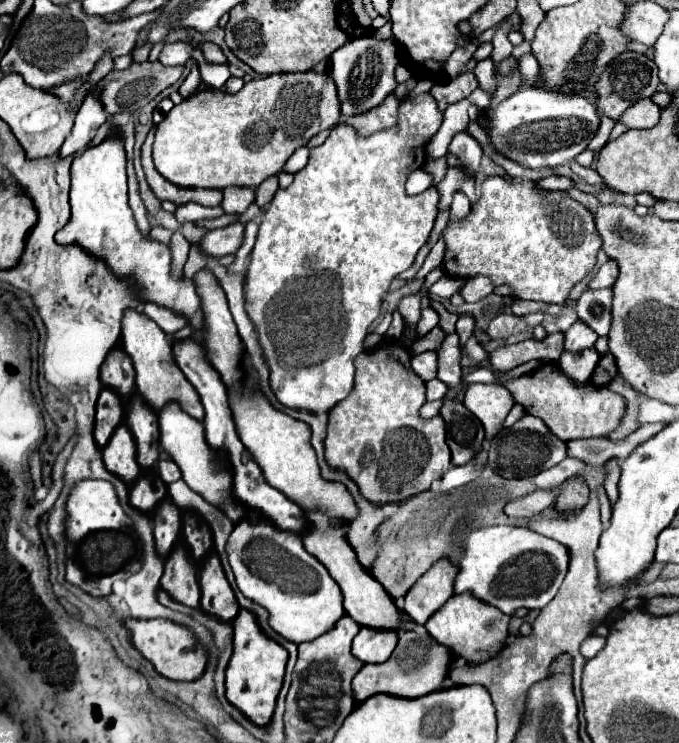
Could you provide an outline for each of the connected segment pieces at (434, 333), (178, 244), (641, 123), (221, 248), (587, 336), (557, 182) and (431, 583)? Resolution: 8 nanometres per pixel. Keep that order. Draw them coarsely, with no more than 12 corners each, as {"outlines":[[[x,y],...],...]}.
{"outlines":[[[436,326],[412,344],[412,352],[438,350],[444,330]],[[182,232],[172,234],[172,272],[182,276],[188,242]],[[638,100],[620,118],[628,128],[654,128],[660,106]],[[230,224],[210,230],[200,248],[208,256],[234,254],[244,226]],[[582,322],[566,332],[564,350],[582,352],[594,346],[598,336]],[[564,176],[538,180],[542,190],[568,190],[574,182]],[[438,560],[404,596],[416,624],[452,596],[458,568]]]}

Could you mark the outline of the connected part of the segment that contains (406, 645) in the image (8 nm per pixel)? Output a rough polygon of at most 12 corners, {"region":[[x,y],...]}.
{"region":[[416,630],[392,656],[364,664],[356,702],[376,694],[420,698],[446,678],[450,652]]}

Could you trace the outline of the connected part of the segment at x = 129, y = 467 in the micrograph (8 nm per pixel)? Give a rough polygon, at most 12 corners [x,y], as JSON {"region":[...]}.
{"region":[[118,426],[102,450],[108,472],[128,486],[140,476],[136,444]]}

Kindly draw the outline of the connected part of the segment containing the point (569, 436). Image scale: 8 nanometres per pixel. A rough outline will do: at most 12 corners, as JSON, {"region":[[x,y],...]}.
{"region":[[554,362],[510,378],[560,440],[612,432],[624,398],[578,386]]}

